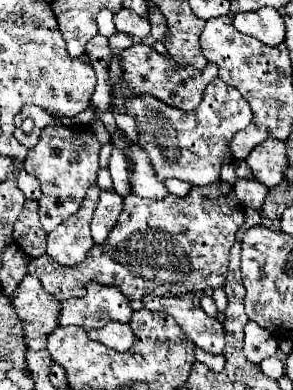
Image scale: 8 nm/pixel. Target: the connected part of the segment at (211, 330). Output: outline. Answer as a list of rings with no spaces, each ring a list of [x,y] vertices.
[[[196,293],[178,297],[156,297],[148,295],[142,299],[144,307],[150,311],[164,311],[176,319],[184,335],[200,349],[212,355],[222,355],[226,345],[224,327],[220,321],[208,317],[200,307],[200,297]]]

